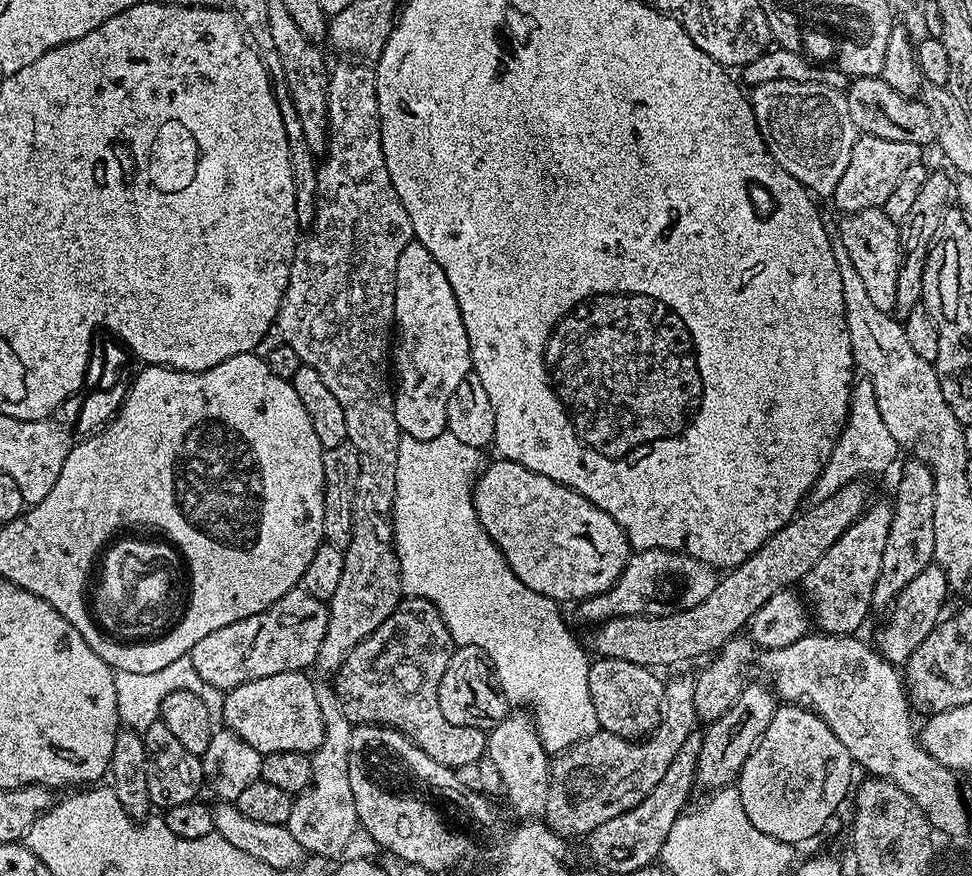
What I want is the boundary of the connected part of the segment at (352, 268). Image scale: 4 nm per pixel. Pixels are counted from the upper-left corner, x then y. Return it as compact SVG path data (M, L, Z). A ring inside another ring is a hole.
M356 58L341 60L344 60L341 64L331 65L328 74L328 147L316 169L316 217L312 227L307 229L305 236L308 237L297 243L292 265L288 267L288 285L275 322L278 332L280 328L284 335L281 336L283 343L292 347L301 364L309 364L318 370L322 382L326 382L334 398L342 402L347 443L353 444L360 455L360 473L354 494L354 530L350 546L344 549L338 590L334 590L332 599L327 601L326 638L322 638L322 646L318 646L314 665L315 671L328 674L339 670L350 650L378 630L402 599L400 563L396 557L396 545L392 543L392 503L396 497L396 467L402 433L394 414L396 397L390 379L388 339L394 336L398 254L402 254L402 250L414 240L410 214L406 214L402 198L398 198L398 190L394 190L394 182L390 182L390 170L386 170L386 158L382 154L376 69L371 63Z

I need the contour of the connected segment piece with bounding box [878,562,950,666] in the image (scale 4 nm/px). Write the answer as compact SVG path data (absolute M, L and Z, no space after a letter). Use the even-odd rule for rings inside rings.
M933 562L922 570L905 589L901 590L887 613L888 625L881 630L880 644L878 643L880 655L897 666L907 664L910 654L914 654L914 650L922 646L926 634L930 634L930 630L934 630L945 615L944 603L948 600L948 592L950 593L950 585L947 574L937 563Z

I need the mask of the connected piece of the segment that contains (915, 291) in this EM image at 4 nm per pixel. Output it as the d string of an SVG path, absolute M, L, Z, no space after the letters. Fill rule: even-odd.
M929 171L926 182L922 185L922 194L912 203L906 218L899 221L900 226L900 265L898 266L898 287L894 302L896 303L895 317L903 321L910 314L910 310L921 307L924 299L922 278L924 267L928 261L928 251L932 242L940 234L940 223L944 221L944 214L950 207L950 197L954 192L953 177L944 172Z

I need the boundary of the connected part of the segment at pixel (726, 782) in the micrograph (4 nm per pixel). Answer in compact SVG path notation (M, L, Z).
M745 683L742 694L738 694L738 702L734 702L734 706L730 706L730 710L726 710L726 714L722 714L722 718L711 721L707 725L708 732L703 733L702 754L698 754L698 766L696 767L697 785L700 788L708 788L707 790L729 787L739 777L742 766L748 761L750 754L756 751L756 743L766 734L766 726L770 726L770 722L777 711L777 697L767 683Z

